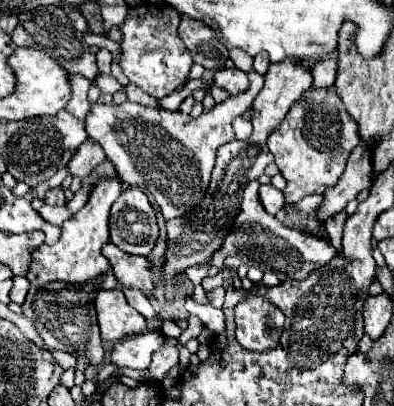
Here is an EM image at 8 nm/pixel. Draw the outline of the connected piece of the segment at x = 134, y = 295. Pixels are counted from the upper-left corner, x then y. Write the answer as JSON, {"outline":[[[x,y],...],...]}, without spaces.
{"outline":[[[122,286],[120,290],[124,292],[128,304],[130,304],[134,310],[138,310],[144,318],[148,318],[148,320],[156,318],[156,312],[154,312],[152,304],[150,304],[150,300],[142,294],[142,290],[130,290],[130,288],[124,288],[124,286]]]}

